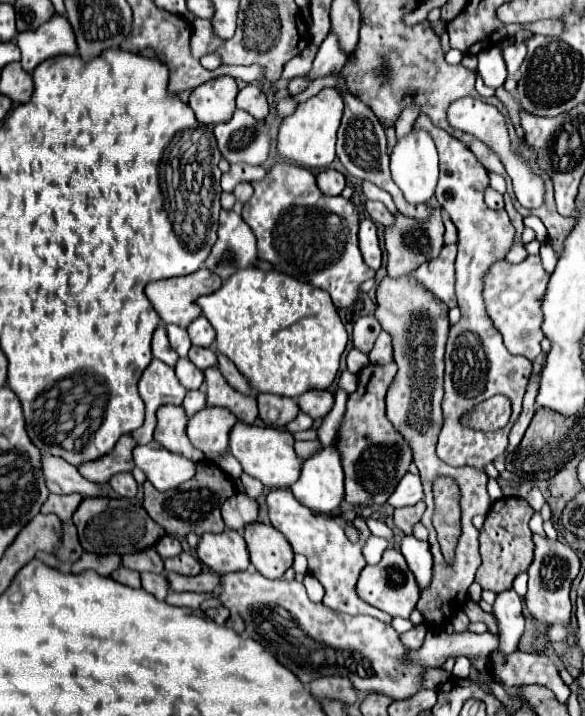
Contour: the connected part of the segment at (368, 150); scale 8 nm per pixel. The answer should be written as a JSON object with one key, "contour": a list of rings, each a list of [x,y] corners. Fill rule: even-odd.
{"contour":[[[337,87],[339,93],[343,95],[345,101],[345,111],[343,111],[343,119],[341,119],[341,129],[337,131],[337,157],[341,159],[343,167],[357,179],[363,181],[371,181],[377,187],[385,189],[387,193],[391,193],[397,209],[411,219],[417,221],[427,221],[431,217],[431,207],[429,205],[419,205],[419,207],[411,207],[403,193],[399,191],[399,187],[393,183],[391,173],[389,173],[389,155],[387,155],[387,139],[385,139],[385,129],[381,125],[381,121],[375,117],[375,113],[371,111],[371,107],[367,107],[357,95],[349,93],[343,87]]]}

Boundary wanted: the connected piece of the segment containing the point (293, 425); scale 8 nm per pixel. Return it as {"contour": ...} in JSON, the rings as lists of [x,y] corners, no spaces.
{"contour":[[[299,413],[291,423],[287,423],[285,425],[285,429],[289,431],[289,433],[297,433],[297,431],[307,431],[307,429],[311,429],[313,427],[313,419],[307,415],[307,413]]]}

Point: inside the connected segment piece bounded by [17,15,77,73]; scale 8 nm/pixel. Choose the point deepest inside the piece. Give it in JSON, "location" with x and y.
{"location":[54,37]}

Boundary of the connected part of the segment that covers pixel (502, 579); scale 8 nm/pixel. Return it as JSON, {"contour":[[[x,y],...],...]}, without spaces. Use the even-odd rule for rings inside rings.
{"contour":[[[503,497],[495,501],[489,509],[489,515],[485,519],[485,525],[479,535],[481,543],[481,557],[483,563],[477,569],[475,581],[489,591],[501,593],[505,589],[511,589],[513,579],[527,571],[531,561],[533,561],[533,541],[531,541],[531,529],[529,529],[529,519],[533,515],[533,509],[517,497]]]}

